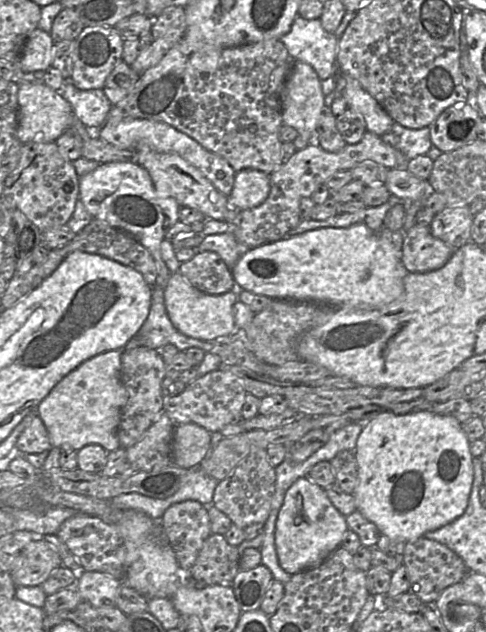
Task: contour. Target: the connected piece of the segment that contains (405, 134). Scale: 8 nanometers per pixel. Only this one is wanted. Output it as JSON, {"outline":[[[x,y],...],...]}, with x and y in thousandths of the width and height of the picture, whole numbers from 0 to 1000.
{"outline":[[[811,193],[805,206],[784,217],[792,226],[827,241],[837,252],[879,245],[895,253],[912,242],[889,228],[883,199],[846,204]]]}

